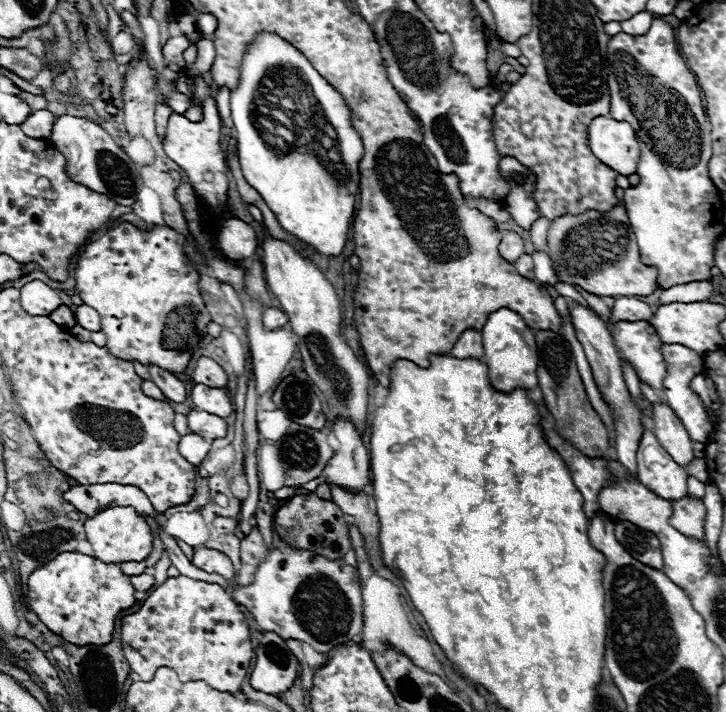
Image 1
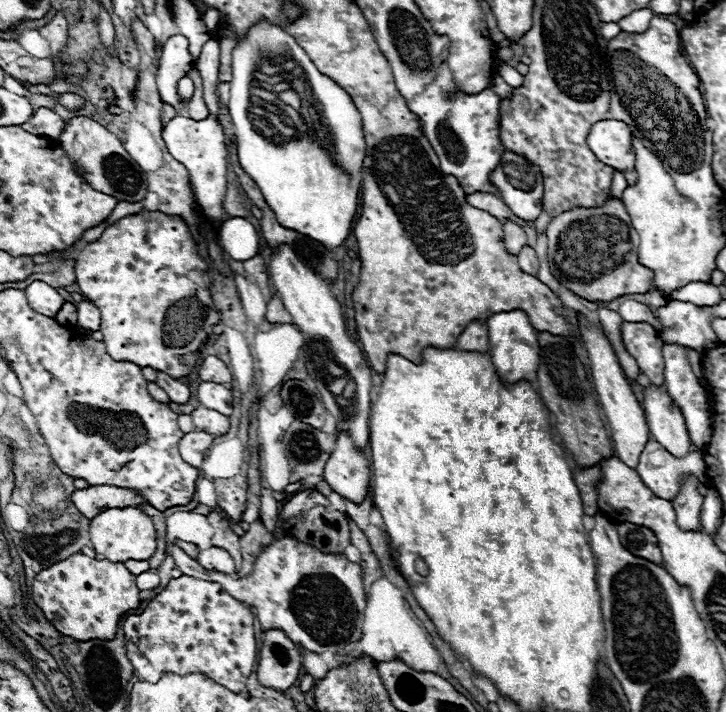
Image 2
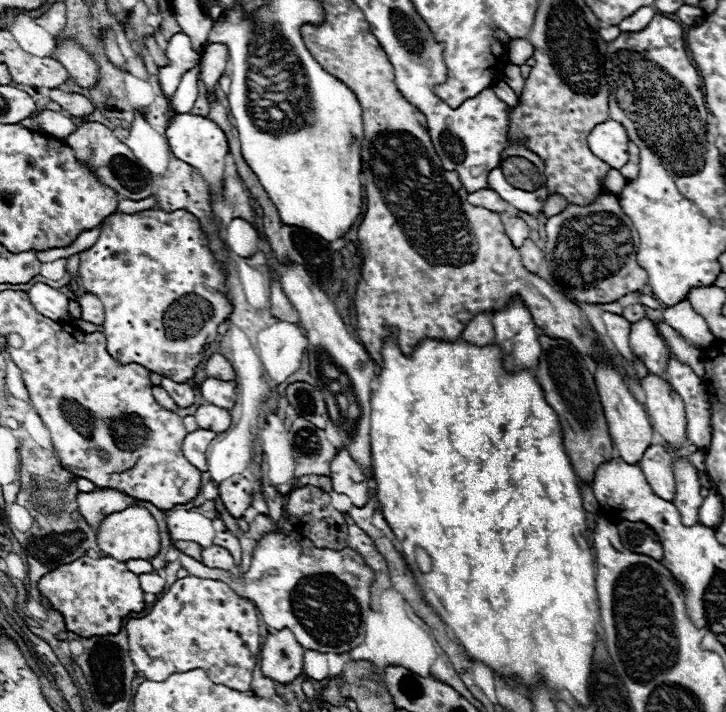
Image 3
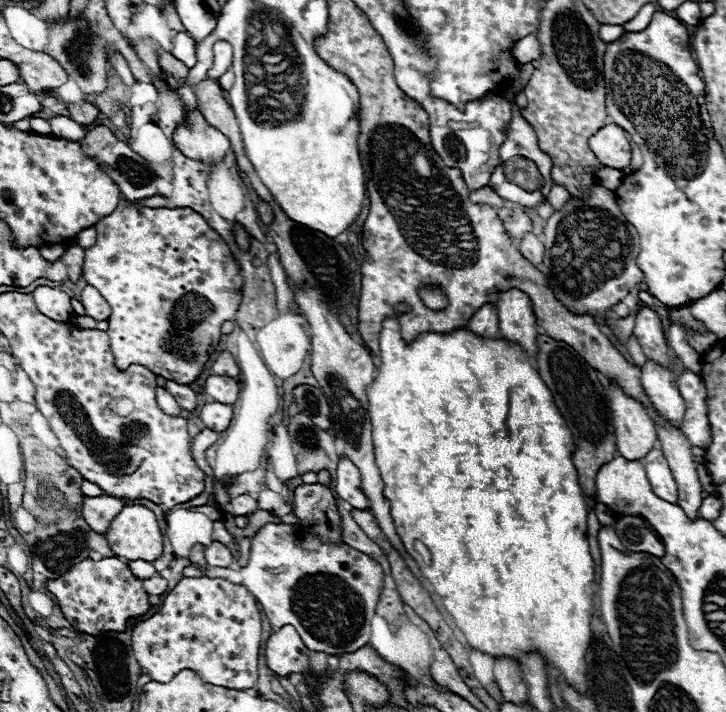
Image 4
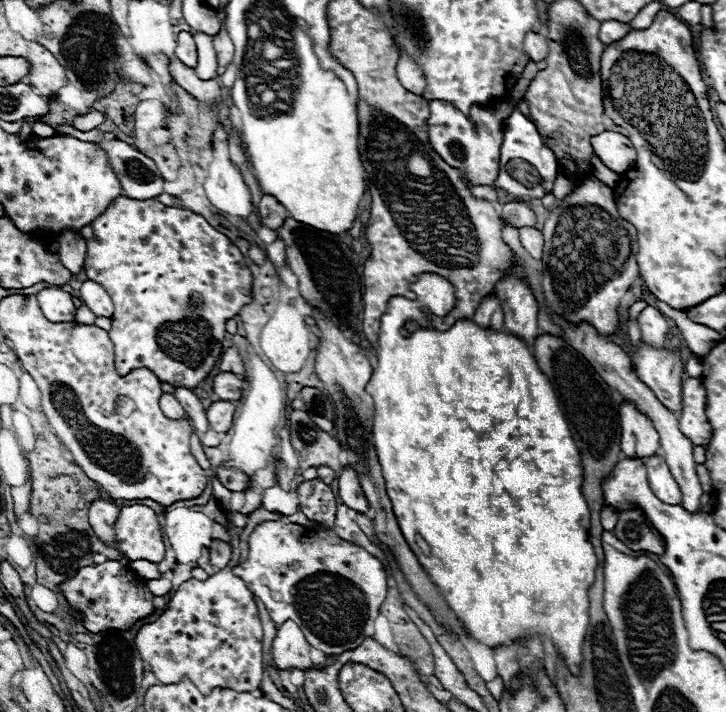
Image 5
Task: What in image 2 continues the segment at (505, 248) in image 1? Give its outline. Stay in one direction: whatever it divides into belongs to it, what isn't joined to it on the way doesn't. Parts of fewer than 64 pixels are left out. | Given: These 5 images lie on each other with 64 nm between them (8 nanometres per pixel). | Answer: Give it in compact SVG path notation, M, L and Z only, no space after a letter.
M504 220L504 246L508 254L518 254L526 246L526 234L518 224Z

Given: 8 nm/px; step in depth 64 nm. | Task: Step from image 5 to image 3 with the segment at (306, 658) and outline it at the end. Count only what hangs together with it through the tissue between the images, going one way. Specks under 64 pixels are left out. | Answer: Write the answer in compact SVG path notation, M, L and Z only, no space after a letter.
M284 628L268 634L260 648L260 670L276 684L290 684L302 674L304 648L294 640L294 634Z

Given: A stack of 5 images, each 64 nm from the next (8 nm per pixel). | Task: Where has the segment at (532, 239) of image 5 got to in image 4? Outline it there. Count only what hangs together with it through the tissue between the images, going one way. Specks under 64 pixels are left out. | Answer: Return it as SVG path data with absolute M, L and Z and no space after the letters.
M528 232L528 234L522 238L522 242L518 244L518 250L520 250L520 254L522 254L532 266L542 264L542 260L544 260L544 246L542 246L542 242L540 242L532 232Z

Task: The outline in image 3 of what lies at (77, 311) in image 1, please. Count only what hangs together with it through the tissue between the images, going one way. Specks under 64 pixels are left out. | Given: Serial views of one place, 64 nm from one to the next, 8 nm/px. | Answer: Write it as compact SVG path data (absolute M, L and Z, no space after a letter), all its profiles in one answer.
M82 294L78 298L78 304L80 304L80 318L84 322L90 322L90 324L102 324L104 322L104 308L102 308L102 302L94 296L94 294Z

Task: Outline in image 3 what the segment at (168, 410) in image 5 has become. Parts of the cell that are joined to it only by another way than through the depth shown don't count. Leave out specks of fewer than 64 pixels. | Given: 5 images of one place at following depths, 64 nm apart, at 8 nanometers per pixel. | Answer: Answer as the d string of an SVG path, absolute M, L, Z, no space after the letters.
M154 386L154 388L152 388L152 394L154 394L156 402L158 402L162 408L166 408L166 410L176 410L176 402L168 396L168 392L166 392L164 388Z

